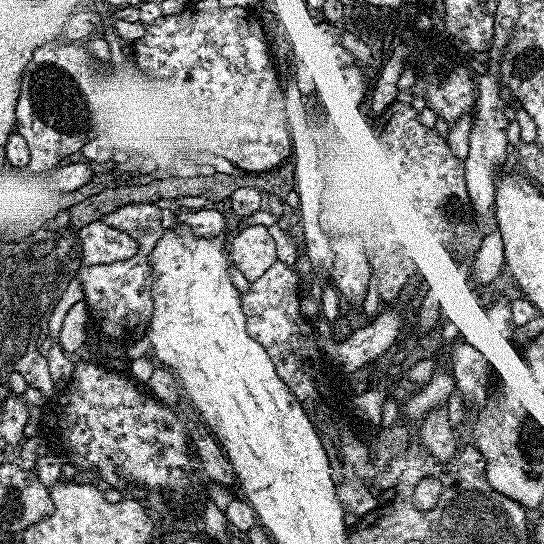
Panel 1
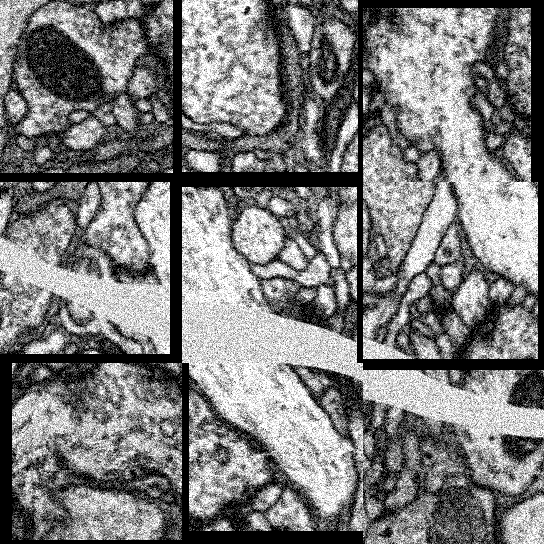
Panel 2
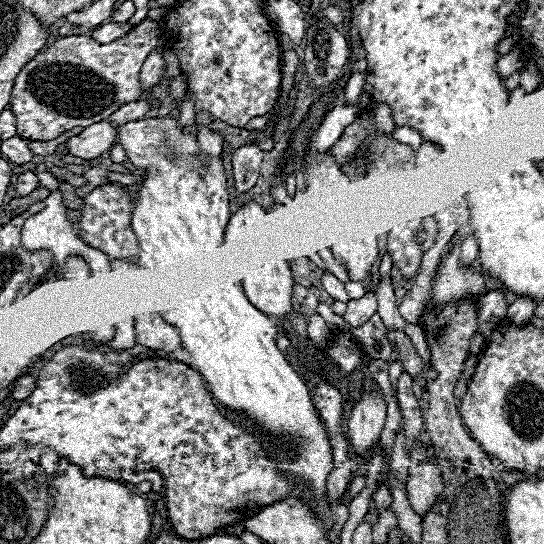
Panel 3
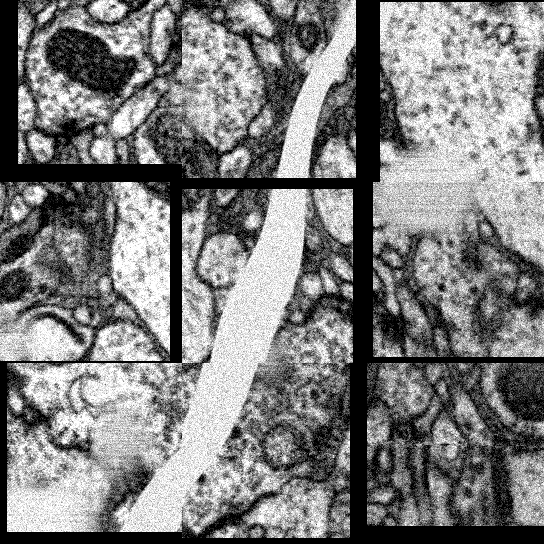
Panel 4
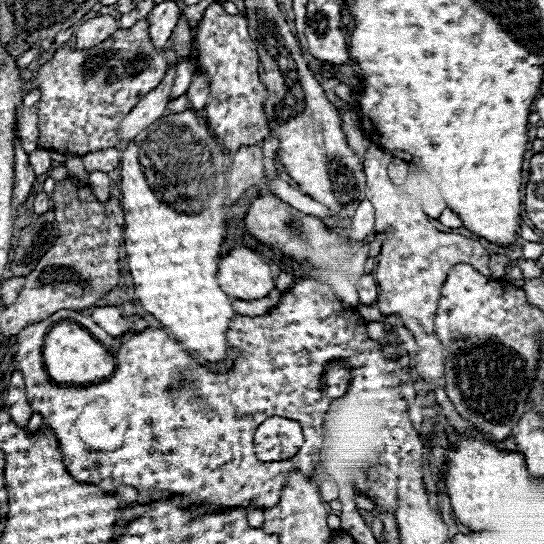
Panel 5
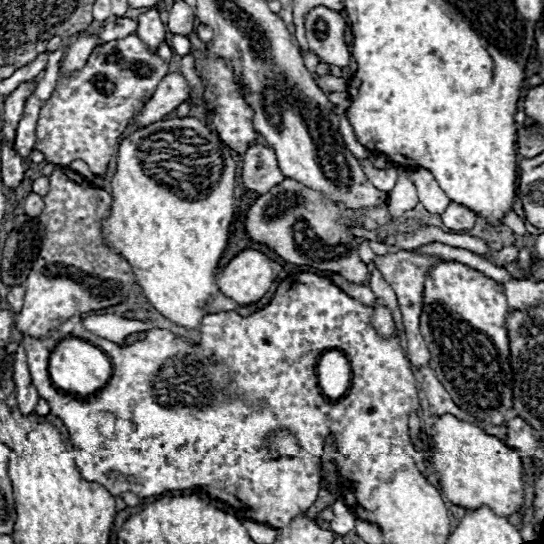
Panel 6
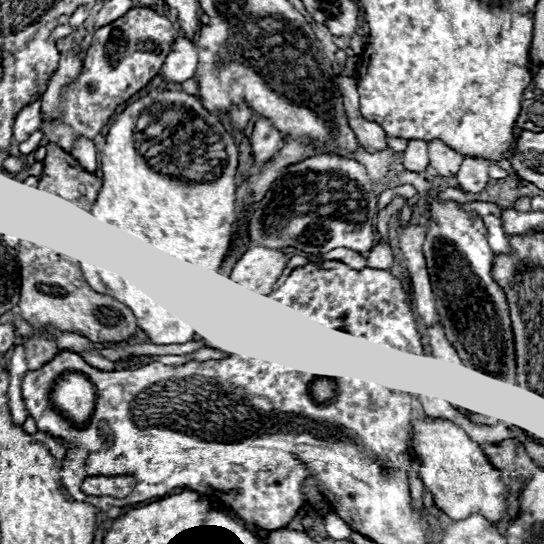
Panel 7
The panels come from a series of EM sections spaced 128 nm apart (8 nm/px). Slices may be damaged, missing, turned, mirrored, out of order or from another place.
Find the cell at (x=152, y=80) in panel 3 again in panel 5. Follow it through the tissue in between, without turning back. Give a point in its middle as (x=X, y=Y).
(x=164, y=18)

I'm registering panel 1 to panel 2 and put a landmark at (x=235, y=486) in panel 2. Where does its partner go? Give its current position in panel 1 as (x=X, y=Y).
(x=214, y=502)

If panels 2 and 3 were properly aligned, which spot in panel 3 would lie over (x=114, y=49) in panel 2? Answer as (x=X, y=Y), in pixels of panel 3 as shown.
(x=121, y=66)

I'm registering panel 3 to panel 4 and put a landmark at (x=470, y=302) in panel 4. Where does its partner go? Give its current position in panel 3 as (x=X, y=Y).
(x=445, y=313)

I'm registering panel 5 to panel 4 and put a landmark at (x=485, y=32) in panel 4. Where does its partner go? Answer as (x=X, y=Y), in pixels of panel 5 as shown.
(x=493, y=30)

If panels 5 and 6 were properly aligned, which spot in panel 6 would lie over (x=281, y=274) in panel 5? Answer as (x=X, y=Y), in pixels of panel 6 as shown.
(x=285, y=267)

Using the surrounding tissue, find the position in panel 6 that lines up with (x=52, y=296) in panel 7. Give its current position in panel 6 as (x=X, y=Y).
(x=61, y=272)

